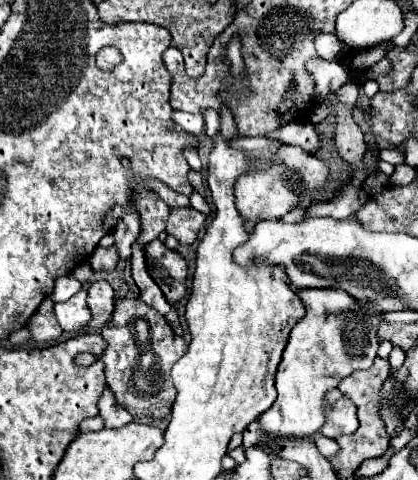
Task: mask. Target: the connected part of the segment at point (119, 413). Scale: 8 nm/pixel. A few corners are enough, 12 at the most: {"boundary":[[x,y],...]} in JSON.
{"boundary":[[109,388],[101,394],[99,410],[107,428],[121,428],[133,420],[115,402]]}

